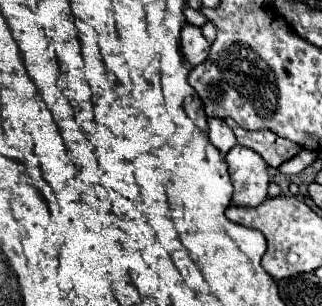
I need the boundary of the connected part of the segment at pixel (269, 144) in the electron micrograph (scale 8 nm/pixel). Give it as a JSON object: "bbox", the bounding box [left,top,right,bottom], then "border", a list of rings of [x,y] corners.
{"bbox":[227,120,301,168],"border":[[[233,120],[227,122],[237,138],[237,144],[245,146],[245,148],[251,148],[255,150],[269,166],[277,168],[281,166],[283,162],[287,162],[289,158],[293,158],[301,146],[289,142],[289,140],[283,140],[281,136],[269,132],[269,130],[259,130],[259,132],[247,132],[243,130],[241,126],[237,126]]]}

